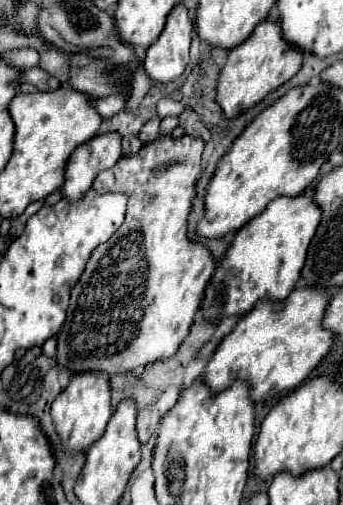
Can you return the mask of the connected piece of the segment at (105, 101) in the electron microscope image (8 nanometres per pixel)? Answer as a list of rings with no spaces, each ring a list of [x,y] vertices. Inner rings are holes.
[[[113,95],[107,98],[98,98],[96,100],[97,111],[103,118],[109,118],[121,110],[124,110],[125,107],[126,101],[121,95]]]

